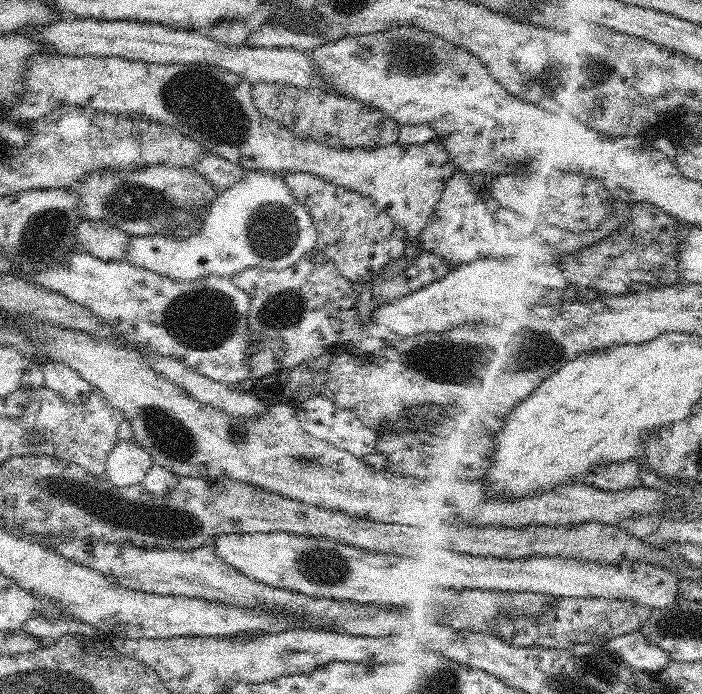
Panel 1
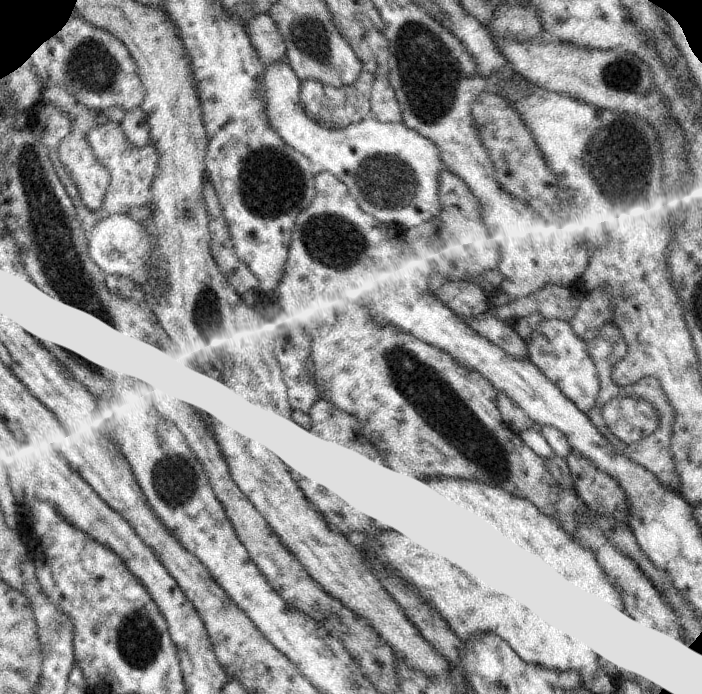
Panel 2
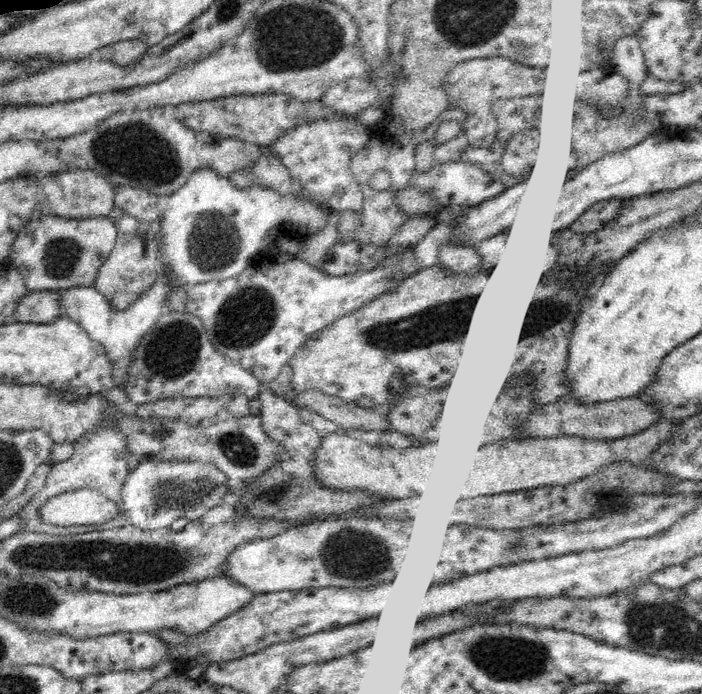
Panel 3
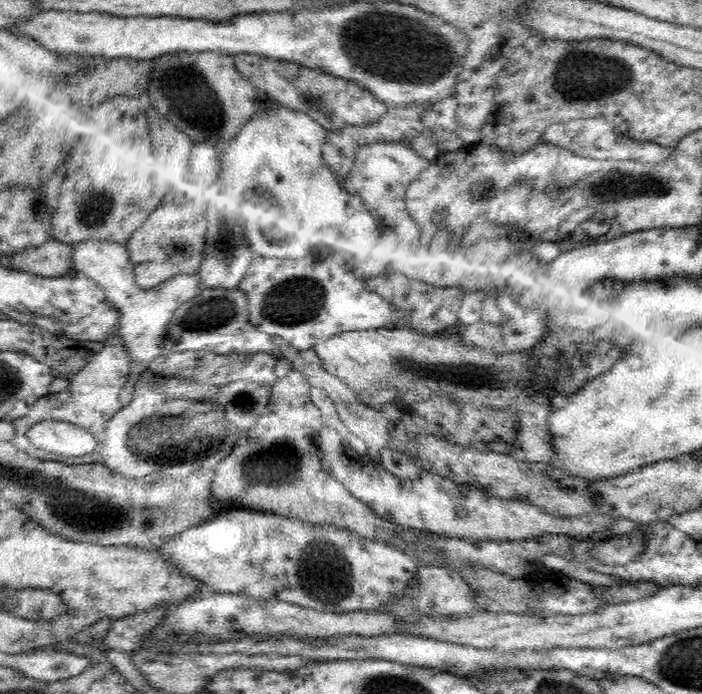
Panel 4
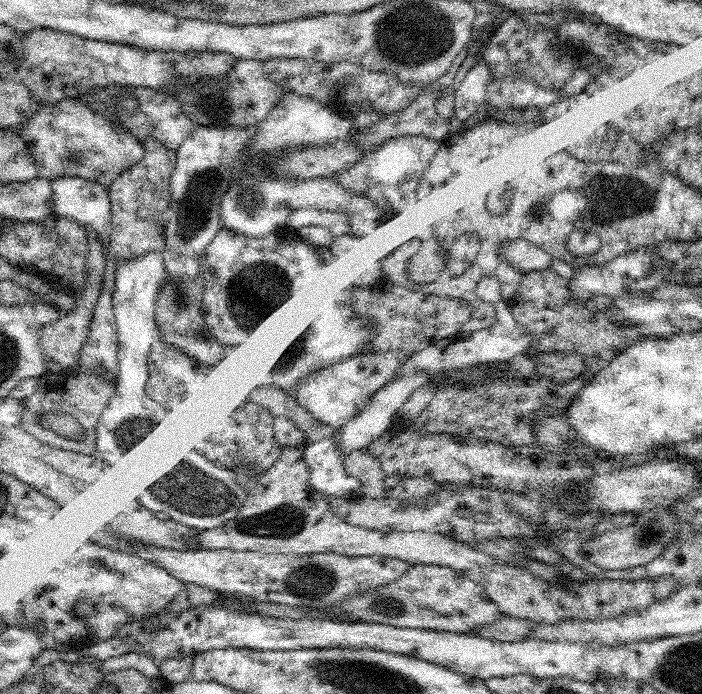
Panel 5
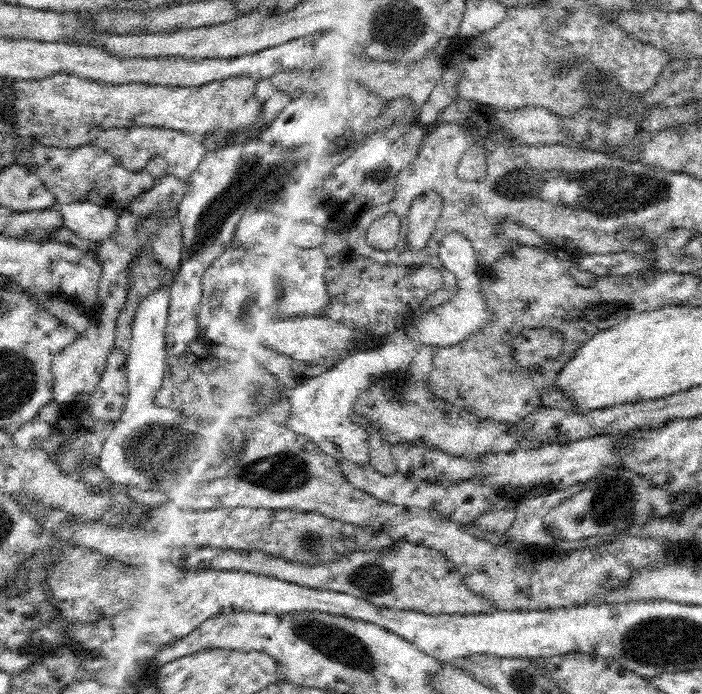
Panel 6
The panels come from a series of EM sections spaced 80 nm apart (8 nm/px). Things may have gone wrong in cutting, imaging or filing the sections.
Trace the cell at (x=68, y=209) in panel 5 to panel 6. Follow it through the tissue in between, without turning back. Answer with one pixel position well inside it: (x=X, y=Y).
(x=93, y=223)

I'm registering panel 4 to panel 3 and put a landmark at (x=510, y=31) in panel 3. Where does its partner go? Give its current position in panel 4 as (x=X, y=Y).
(x=623, y=102)

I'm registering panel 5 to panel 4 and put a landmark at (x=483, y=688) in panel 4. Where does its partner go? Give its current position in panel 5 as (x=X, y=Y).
(x=492, y=686)

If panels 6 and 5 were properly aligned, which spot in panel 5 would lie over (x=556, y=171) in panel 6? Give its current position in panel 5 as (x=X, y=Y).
(x=562, y=188)

